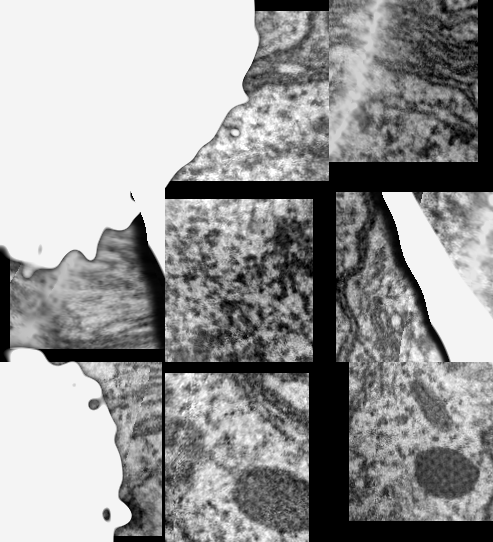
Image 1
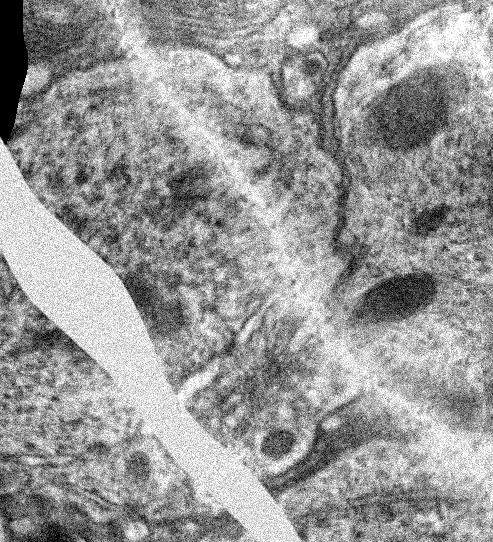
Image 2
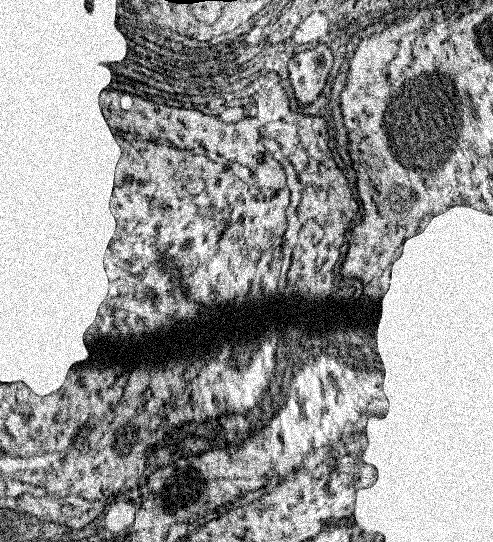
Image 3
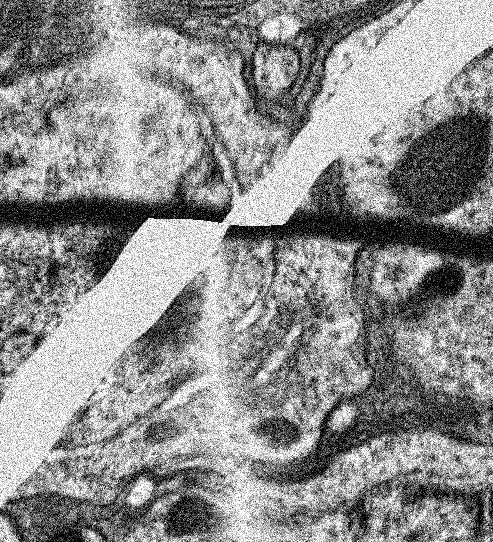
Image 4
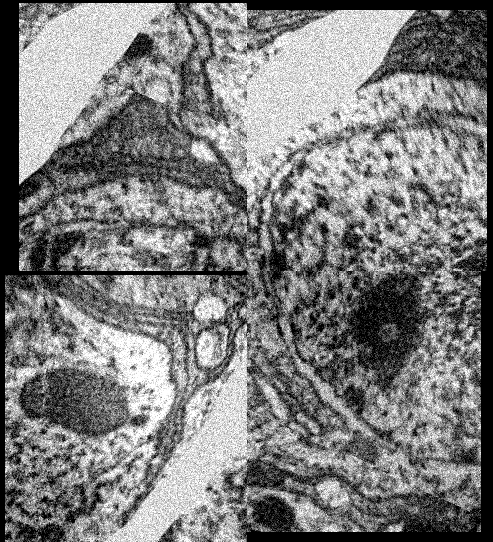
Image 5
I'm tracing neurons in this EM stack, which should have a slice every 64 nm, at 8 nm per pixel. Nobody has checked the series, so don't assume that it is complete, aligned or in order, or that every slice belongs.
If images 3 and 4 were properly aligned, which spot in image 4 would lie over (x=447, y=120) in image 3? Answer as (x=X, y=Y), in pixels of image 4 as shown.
(x=467, y=170)

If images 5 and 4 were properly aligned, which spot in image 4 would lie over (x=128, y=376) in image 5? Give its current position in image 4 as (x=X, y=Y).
(x=413, y=122)

